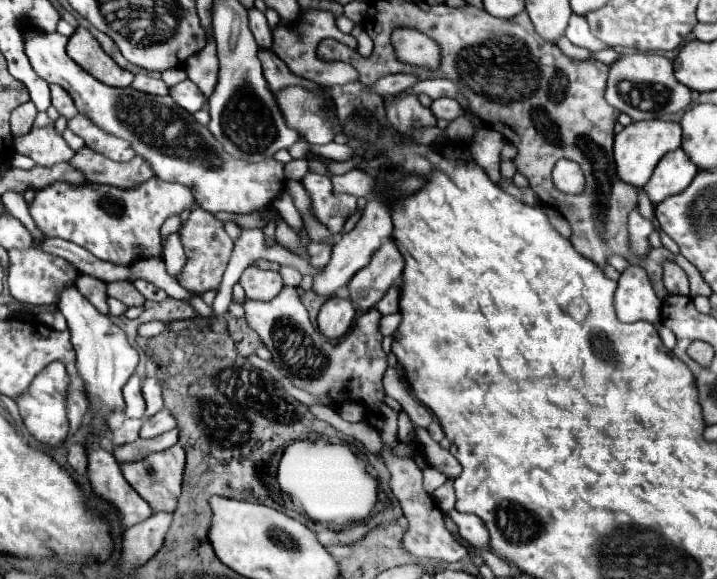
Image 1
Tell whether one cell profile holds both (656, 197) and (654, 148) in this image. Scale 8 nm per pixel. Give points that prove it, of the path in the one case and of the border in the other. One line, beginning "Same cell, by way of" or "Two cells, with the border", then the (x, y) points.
Two cells, with the border (643, 187), (649, 181), (659, 160), (664, 158), (665, 154), (668, 154), (670, 151), (681, 147)

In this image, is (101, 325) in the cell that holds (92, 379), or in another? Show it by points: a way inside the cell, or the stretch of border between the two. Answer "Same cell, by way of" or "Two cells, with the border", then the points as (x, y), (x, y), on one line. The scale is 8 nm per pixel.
Same cell, by way of (90, 377)

